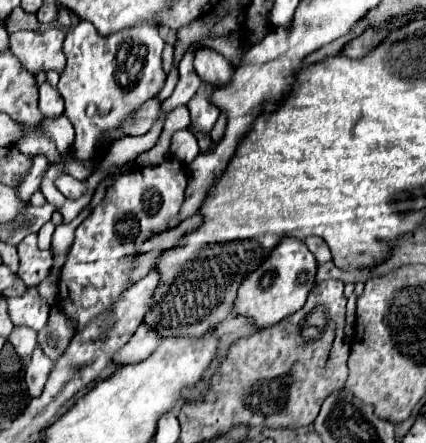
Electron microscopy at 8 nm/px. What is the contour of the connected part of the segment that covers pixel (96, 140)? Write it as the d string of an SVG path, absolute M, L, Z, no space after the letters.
M79 22L67 32L63 52L67 66L59 80L59 94L65 100L65 116L75 128L73 154L77 160L89 164L101 156L103 138L123 128L123 122L133 120L139 106L157 96L165 84L165 72L161 66L163 38L153 26L129 28L113 36L97 34L89 22Z

